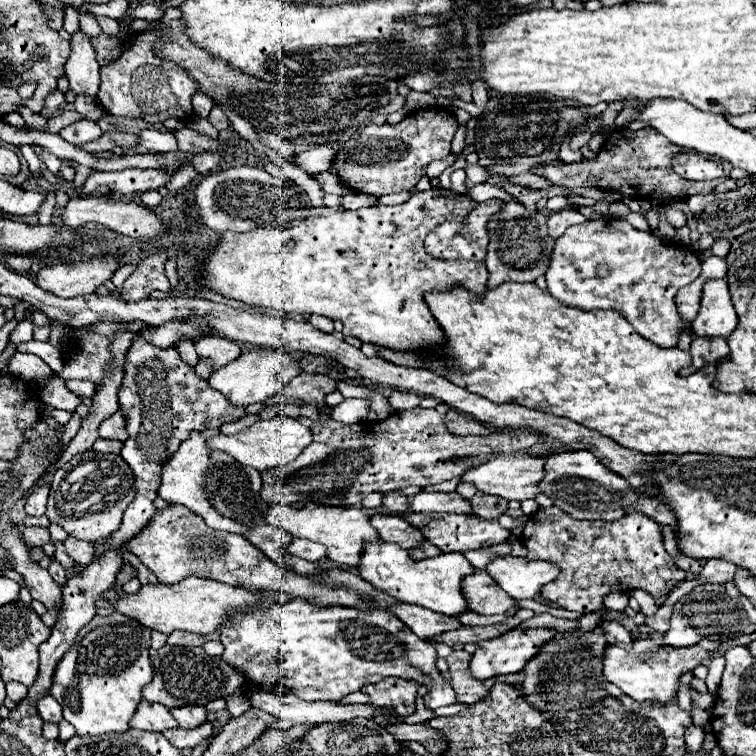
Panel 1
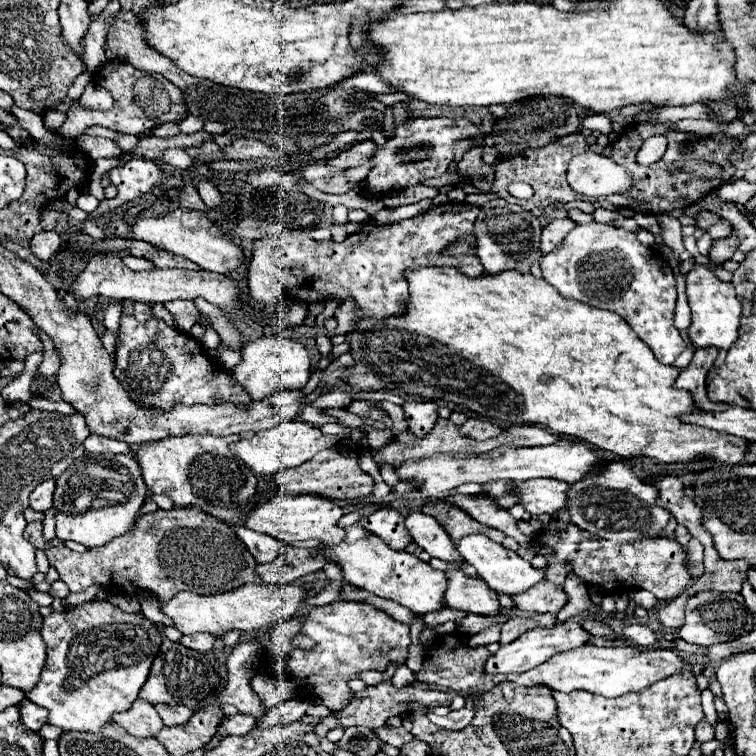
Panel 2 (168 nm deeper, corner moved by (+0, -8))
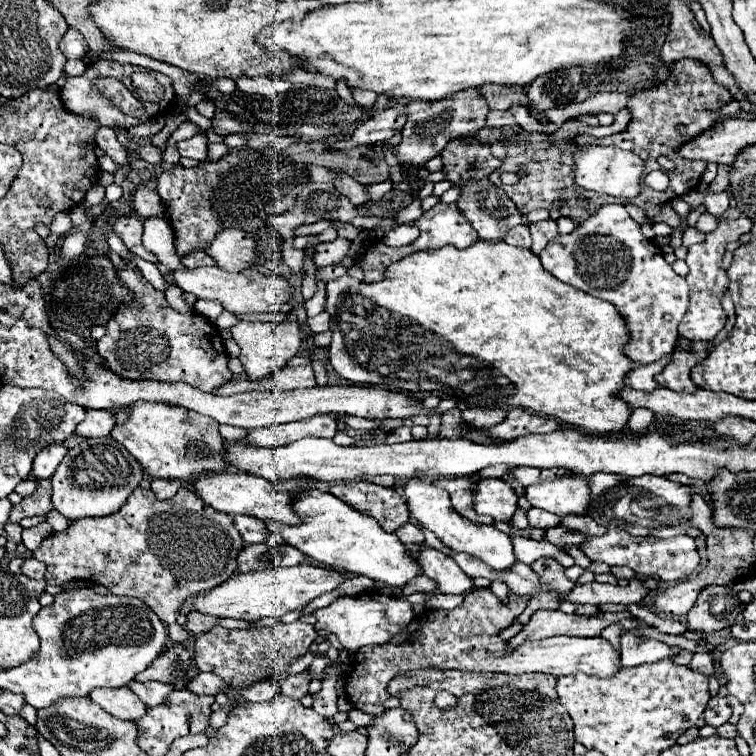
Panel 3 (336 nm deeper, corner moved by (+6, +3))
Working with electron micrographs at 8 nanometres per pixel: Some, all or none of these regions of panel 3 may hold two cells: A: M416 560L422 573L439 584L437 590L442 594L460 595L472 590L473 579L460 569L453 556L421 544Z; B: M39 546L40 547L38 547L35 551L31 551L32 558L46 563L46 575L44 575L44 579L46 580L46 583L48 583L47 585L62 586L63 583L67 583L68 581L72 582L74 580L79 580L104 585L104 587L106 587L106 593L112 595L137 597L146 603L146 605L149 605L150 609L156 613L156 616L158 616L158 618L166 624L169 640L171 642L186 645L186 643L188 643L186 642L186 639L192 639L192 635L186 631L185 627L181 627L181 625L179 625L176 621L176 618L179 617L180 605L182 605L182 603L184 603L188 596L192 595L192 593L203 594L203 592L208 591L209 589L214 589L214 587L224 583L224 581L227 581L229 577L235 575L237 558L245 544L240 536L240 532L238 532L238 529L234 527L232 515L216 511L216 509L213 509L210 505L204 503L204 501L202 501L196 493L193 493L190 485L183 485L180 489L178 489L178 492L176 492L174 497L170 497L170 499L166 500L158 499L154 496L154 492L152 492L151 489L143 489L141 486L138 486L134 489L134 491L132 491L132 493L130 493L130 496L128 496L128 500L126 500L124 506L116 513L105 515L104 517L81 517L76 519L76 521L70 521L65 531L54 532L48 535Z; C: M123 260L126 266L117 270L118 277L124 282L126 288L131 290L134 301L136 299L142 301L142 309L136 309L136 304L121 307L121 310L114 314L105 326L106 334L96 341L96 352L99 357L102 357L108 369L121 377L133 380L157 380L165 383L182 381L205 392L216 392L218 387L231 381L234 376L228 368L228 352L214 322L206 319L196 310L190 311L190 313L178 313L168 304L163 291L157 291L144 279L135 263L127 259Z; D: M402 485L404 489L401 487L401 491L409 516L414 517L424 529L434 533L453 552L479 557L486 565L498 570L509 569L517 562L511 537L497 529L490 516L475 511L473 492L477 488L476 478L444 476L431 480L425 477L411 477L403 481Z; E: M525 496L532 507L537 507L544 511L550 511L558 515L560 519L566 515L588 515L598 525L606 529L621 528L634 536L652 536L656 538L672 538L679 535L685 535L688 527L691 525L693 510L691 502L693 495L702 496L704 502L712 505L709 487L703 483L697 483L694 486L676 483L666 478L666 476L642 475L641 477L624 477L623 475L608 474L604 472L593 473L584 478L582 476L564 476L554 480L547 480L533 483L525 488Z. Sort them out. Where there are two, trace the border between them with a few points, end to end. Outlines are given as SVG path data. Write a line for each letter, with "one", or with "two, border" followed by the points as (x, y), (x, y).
A: one
B: one
C: one
D: two, border (433, 480), (435, 485), (445, 489), (451, 505), (458, 513), (471, 520), (491, 524)
E: two, border (587, 478), (586, 481), (590, 489), (587, 514)

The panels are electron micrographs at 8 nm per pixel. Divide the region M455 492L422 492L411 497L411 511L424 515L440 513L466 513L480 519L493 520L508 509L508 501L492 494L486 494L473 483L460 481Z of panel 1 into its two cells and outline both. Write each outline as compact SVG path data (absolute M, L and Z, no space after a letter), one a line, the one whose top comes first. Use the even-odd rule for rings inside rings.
M460 481L455 492L468 499L472 503L471 514L479 516L480 519L493 520L501 514L505 514L508 509L508 501L504 498L492 494L486 494L473 483Z
M422 492L411 497L411 511L424 515L471 513L472 503L458 492Z

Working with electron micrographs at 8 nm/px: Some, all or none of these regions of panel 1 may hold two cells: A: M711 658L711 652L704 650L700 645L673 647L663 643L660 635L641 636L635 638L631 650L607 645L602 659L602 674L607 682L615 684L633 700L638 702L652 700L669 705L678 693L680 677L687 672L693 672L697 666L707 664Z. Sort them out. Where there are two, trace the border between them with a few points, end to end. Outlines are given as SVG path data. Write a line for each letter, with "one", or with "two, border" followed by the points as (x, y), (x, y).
A: one

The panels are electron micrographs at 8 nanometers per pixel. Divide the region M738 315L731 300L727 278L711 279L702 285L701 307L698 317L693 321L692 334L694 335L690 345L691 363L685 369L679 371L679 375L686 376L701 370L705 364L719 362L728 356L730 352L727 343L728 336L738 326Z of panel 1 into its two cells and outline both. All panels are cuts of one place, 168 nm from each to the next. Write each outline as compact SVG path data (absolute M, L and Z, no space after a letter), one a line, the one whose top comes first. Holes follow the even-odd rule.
M727 278L711 279L702 285L701 307L693 321L695 337L728 339L738 326L738 315L731 300Z
M693 337L690 345L691 363L679 371L679 375L686 376L701 370L705 364L719 362L730 352L727 339L722 337Z

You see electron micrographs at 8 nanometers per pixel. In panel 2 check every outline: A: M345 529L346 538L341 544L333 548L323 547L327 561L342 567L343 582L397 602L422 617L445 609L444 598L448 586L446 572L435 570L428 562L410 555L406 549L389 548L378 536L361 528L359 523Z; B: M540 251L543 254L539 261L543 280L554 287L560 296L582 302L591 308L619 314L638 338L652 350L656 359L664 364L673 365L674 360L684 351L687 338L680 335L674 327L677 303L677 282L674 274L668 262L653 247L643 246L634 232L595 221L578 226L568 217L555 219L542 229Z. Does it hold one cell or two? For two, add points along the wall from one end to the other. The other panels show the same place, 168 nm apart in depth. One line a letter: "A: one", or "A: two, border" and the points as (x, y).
A: one
B: two, border (577, 226), (553, 249), (543, 255)

